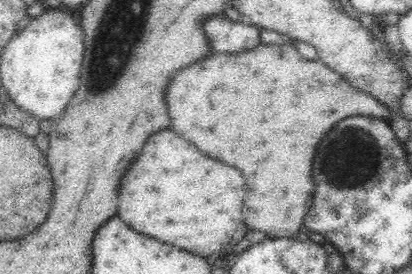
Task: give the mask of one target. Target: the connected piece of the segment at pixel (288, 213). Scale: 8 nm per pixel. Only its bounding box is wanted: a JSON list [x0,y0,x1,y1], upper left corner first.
[164,42,393,239]

